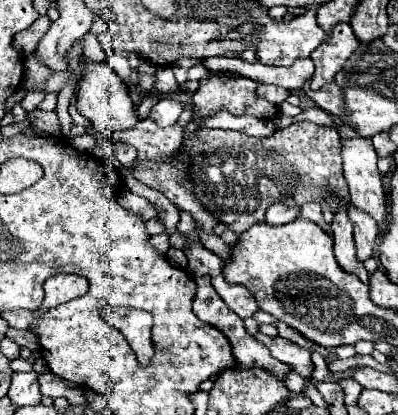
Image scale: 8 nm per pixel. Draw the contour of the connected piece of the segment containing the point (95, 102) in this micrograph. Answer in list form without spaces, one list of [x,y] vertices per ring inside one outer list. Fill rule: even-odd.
[[[88,62],[82,78],[78,82],[76,90],[76,110],[86,116],[96,130],[126,130],[134,128],[138,122],[136,108],[132,104],[132,98],[128,96],[128,88],[124,80],[116,74],[116,70],[110,66],[110,62]]]

